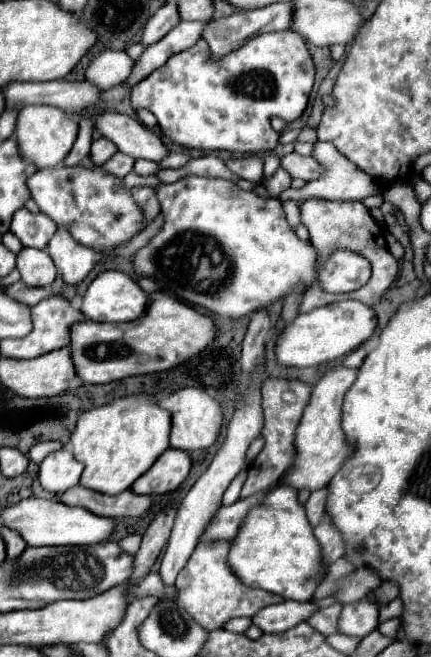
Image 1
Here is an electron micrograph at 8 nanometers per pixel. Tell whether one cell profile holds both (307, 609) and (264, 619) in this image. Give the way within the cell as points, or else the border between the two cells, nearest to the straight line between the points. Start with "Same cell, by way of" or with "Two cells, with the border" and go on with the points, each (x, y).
Same cell, by way of (285, 611)

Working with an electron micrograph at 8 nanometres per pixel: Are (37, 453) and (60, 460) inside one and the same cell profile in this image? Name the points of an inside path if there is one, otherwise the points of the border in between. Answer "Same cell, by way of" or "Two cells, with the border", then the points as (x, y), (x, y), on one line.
Two cells, with the border (39, 464), (43, 462), (43, 459), (45, 459), (47, 455), (50, 455), (52, 452), (59, 451), (59, 449), (62, 449), (66, 446)

